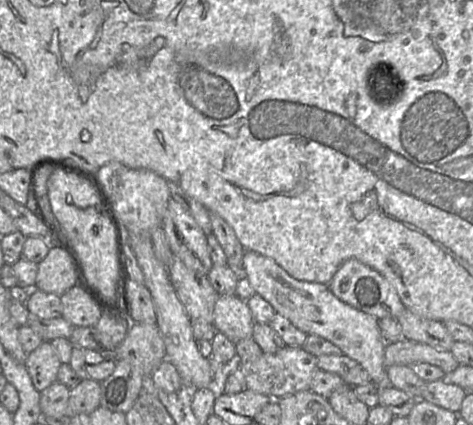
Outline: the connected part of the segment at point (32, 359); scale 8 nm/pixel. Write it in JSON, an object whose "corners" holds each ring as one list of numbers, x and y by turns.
{"corners":[[43,341,34,351,27,354,25,361,33,385,40,393,57,381,61,364,50,341]]}

